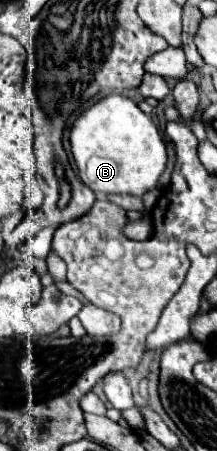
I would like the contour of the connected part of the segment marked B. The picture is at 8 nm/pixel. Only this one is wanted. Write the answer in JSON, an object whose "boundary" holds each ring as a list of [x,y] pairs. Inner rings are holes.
{"boundary":[[[110,93],[108,97],[94,103],[90,109],[86,109],[76,119],[76,123],[70,131],[70,145],[72,145],[72,155],[78,165],[78,175],[80,175],[82,183],[100,195],[118,193],[118,195],[144,197],[150,189],[158,187],[158,181],[160,181],[162,173],[166,171],[166,163],[168,163],[166,145],[164,145],[156,125],[152,123],[152,119],[148,115],[144,115],[134,101],[130,101],[128,97],[122,97],[118,93]]]}

